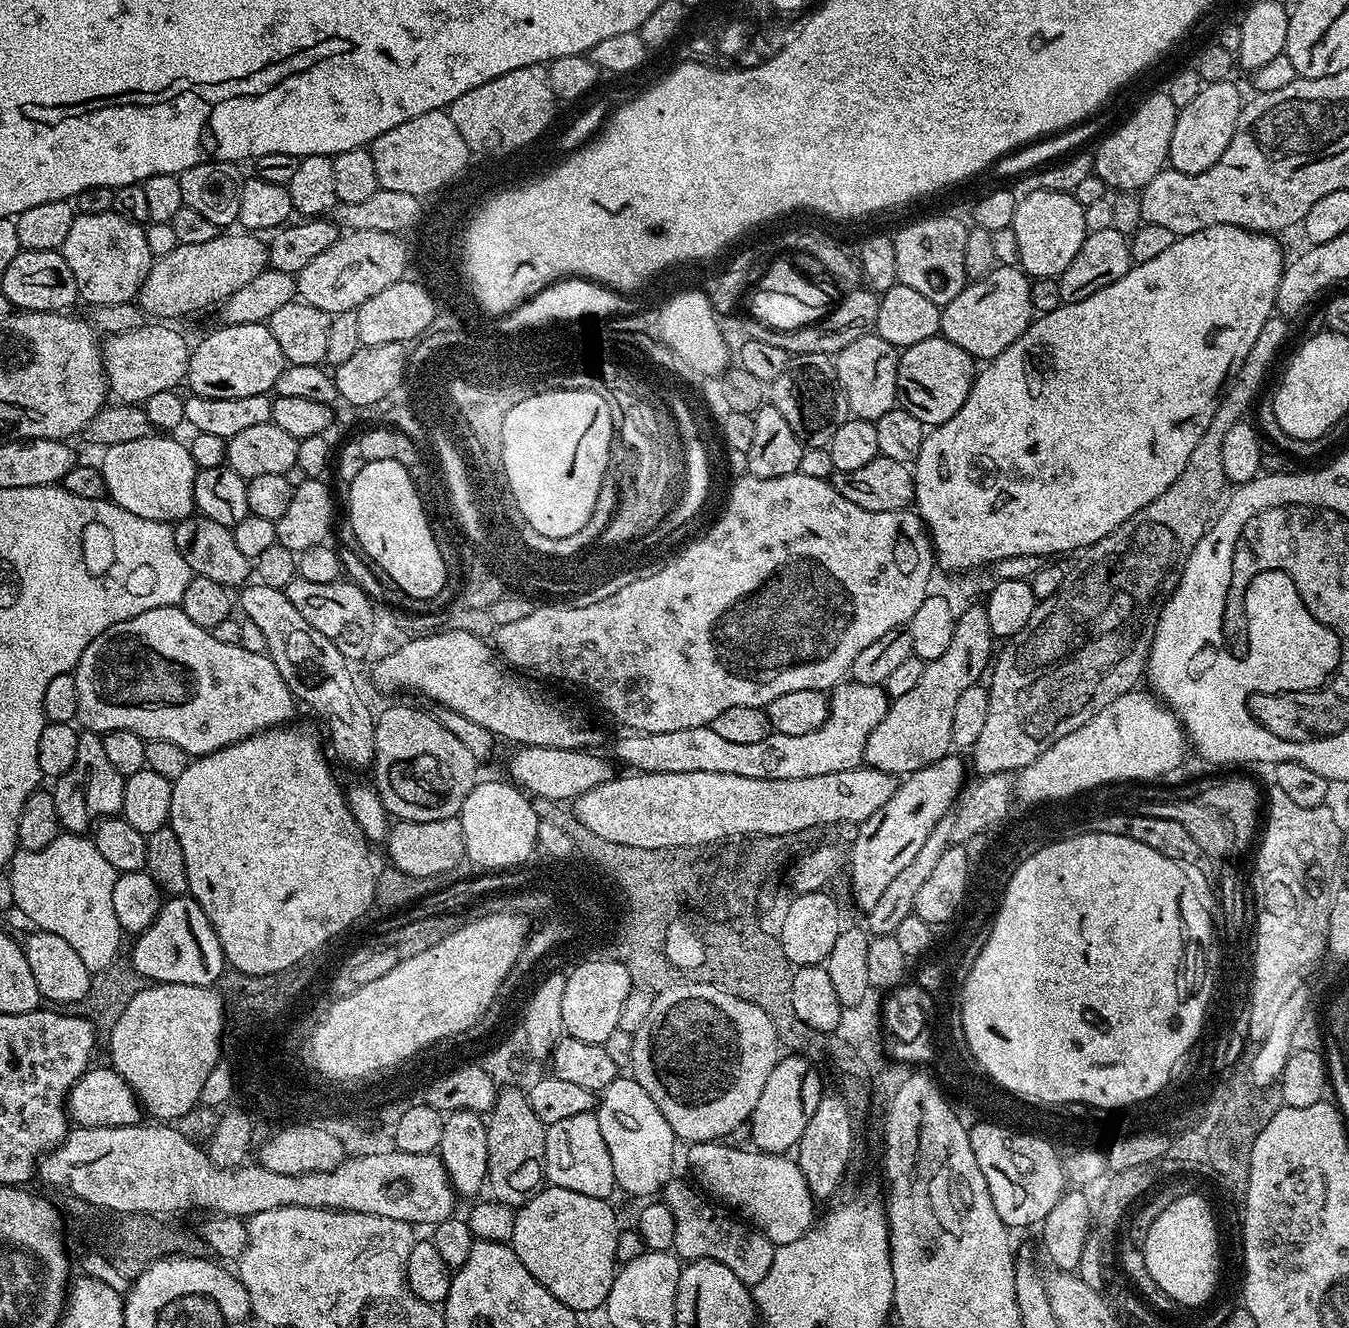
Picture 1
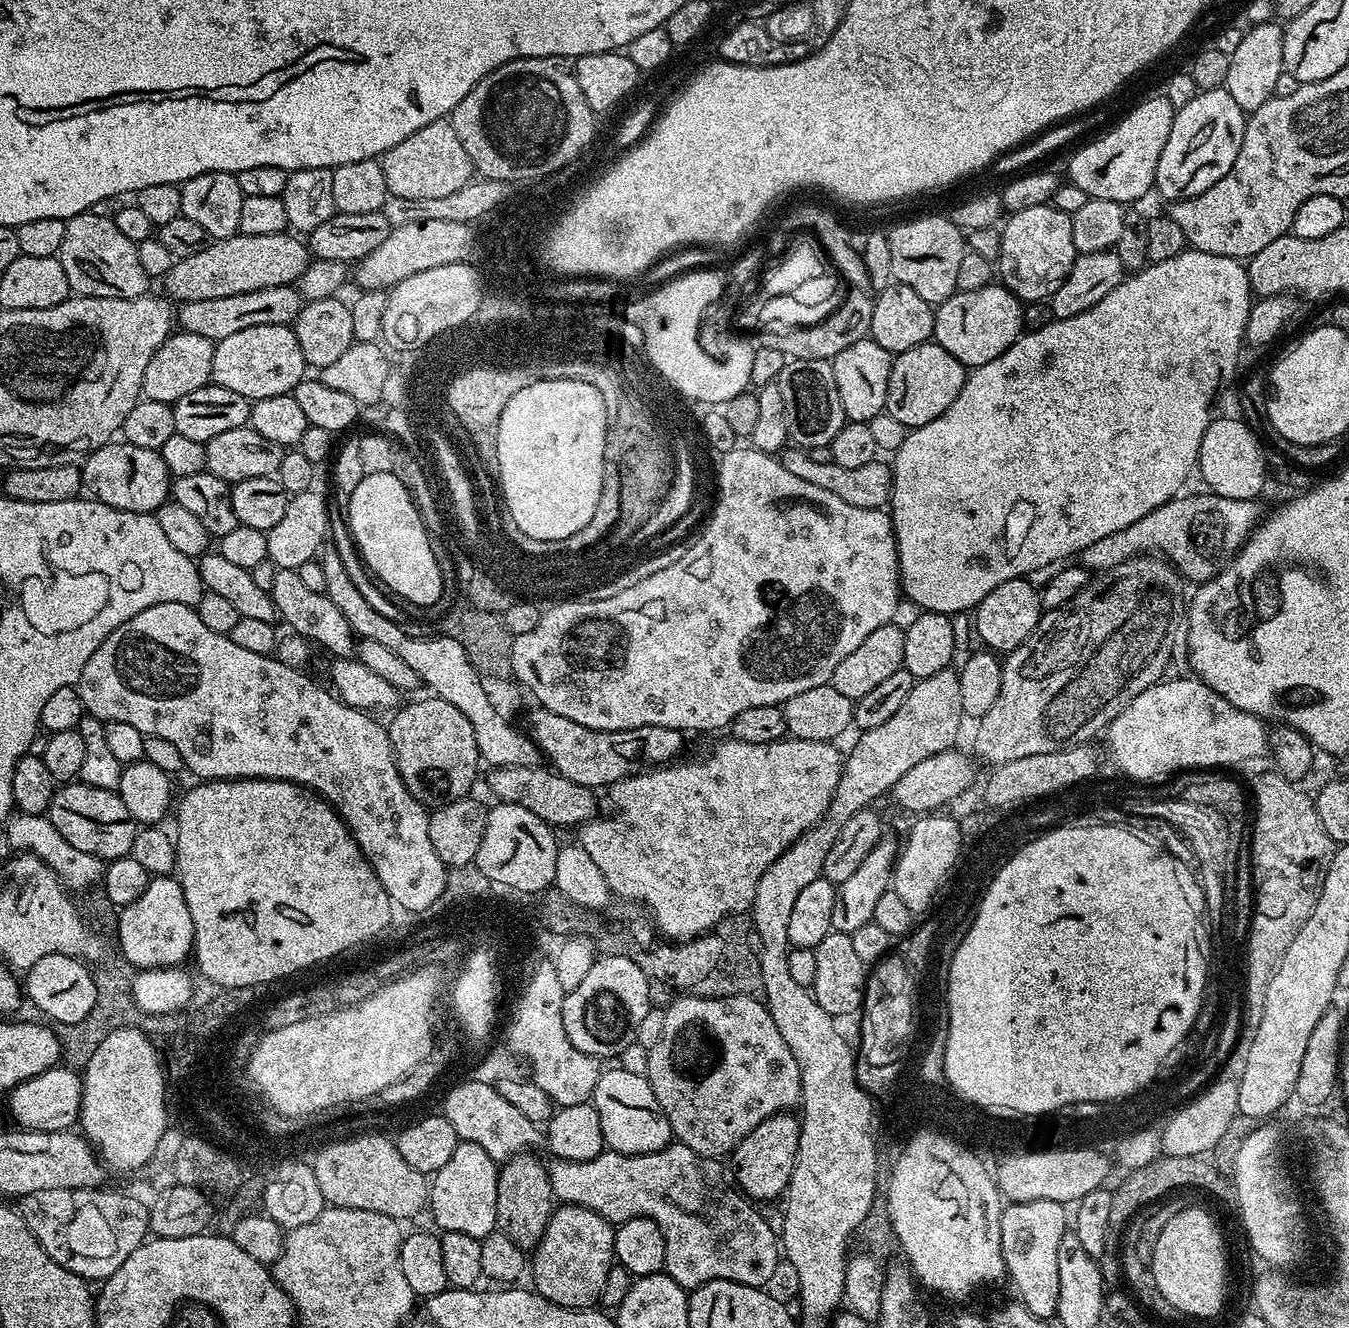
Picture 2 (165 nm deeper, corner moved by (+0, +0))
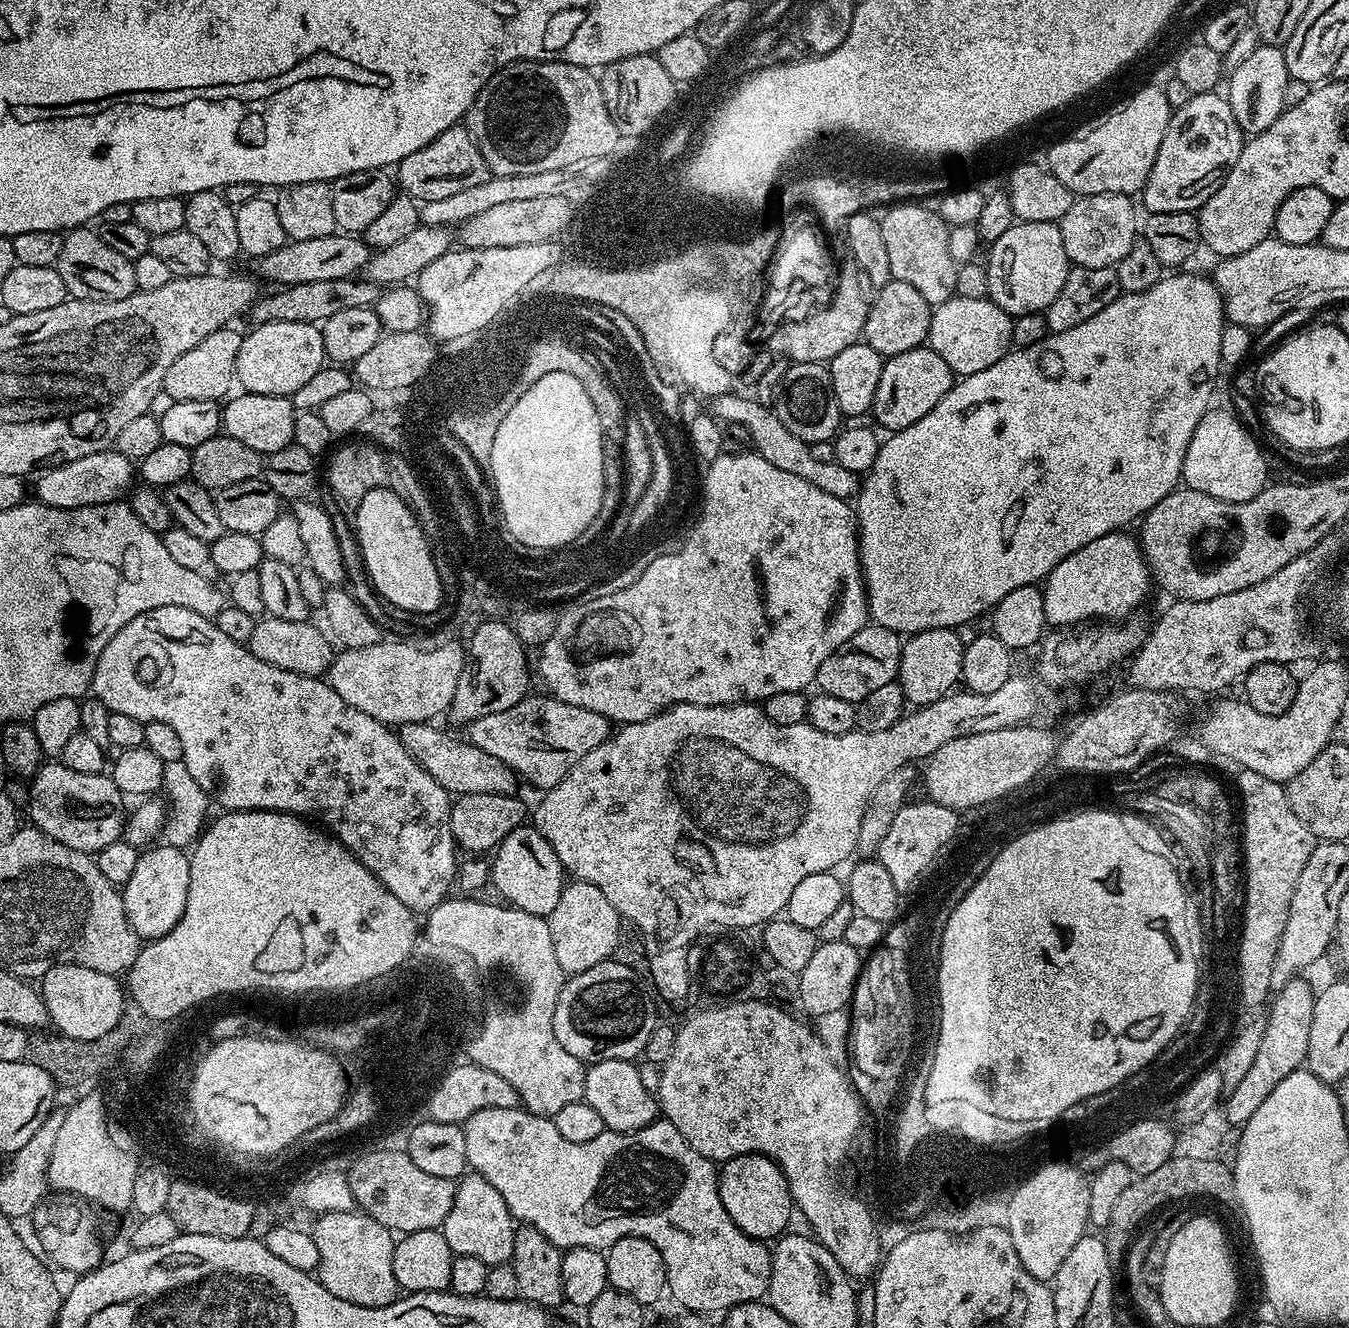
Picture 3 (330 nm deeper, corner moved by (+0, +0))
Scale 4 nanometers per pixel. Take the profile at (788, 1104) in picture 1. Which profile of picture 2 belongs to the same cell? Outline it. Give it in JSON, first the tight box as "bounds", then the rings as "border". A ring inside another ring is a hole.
{"bounds":[730,1111,800,1202],"border":[[[787,1111],[766,1118],[742,1138],[742,1142],[731,1153],[730,1161],[736,1167],[736,1180],[739,1191],[753,1202],[776,1200],[787,1193],[788,1183],[794,1174],[794,1160],[798,1158],[800,1145],[799,1119]],[[740,1183],[740,1184],[739,1184]],[[780,1196],[780,1197],[779,1197]]]}

